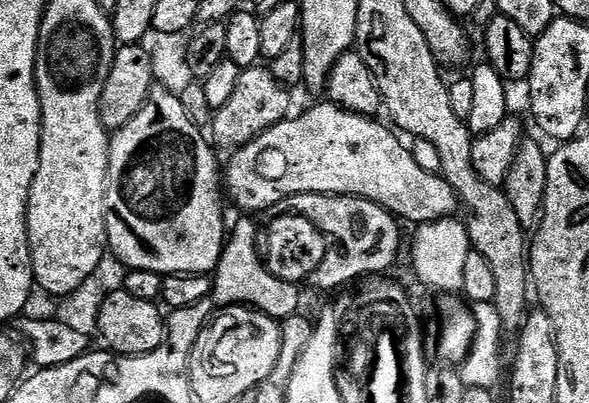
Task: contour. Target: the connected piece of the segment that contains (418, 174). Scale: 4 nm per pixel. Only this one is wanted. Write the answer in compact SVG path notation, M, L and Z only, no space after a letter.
M331 101L323 102L301 115L293 114L283 119L233 154L236 156L229 161L228 171L226 167L226 191L232 194L233 201L244 210L241 212L256 213L252 211L275 208L278 201L290 195L353 195L385 207L405 224L419 225L457 214L458 200L454 189L443 175L422 169L422 165L414 161L406 143L404 147L405 140L391 126L383 127L376 123L380 121L375 118L356 115Z

